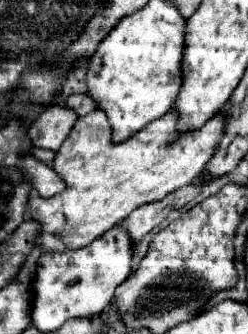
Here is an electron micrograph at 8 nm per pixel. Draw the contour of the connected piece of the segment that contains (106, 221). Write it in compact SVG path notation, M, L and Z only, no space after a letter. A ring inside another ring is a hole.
M92 111L86 117L80 117L70 131L68 139L62 143L62 147L56 151L52 169L62 177L64 191L60 195L54 195L50 199L42 199L38 191L30 191L28 207L30 207L30 219L40 223L40 235L36 237L34 245L42 251L70 251L70 249L82 249L90 245L94 239L104 235L108 229L118 225L130 211L154 203L168 193L176 191L178 187L190 185L200 173L202 167L210 161L210 155L214 155L214 147L218 145L218 139L222 137L224 127L224 113L210 119L202 129L192 133L180 133L176 141L172 137L176 135L176 113L168 111L164 117L160 117L154 123L148 123L142 131L130 137L130 141L112 145L110 141L110 125L104 111Z

